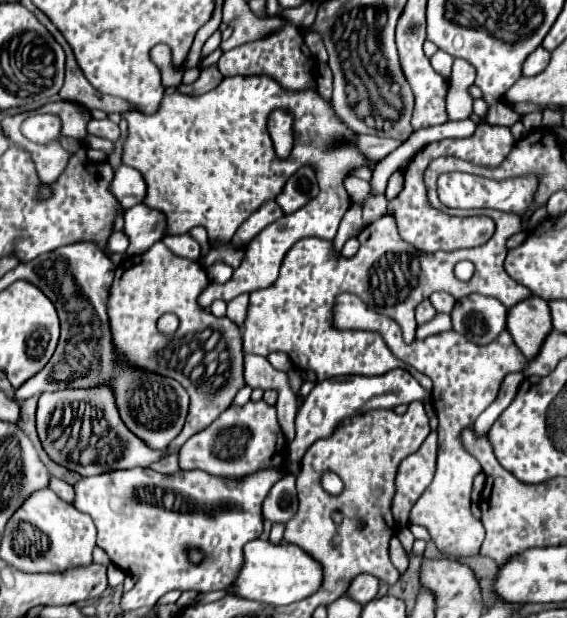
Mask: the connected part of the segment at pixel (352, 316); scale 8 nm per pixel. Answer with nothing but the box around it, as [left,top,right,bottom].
[335,294,525,560]

